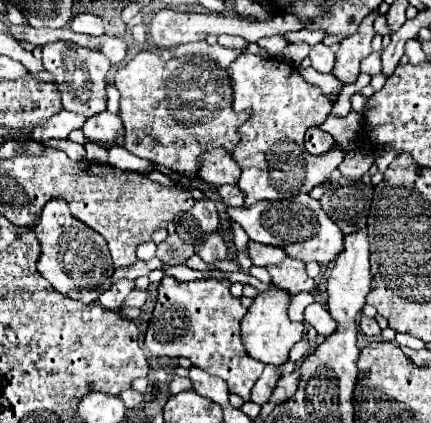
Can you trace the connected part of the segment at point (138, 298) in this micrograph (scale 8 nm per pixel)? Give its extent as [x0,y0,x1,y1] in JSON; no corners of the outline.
[124,290,146,308]

